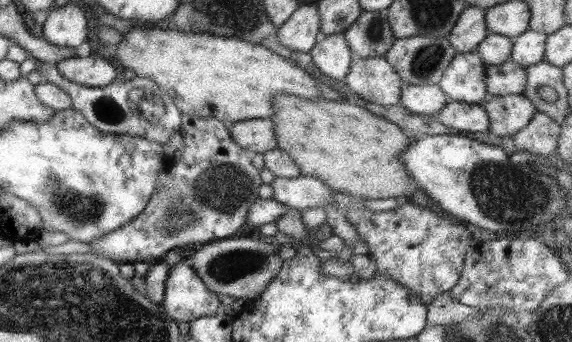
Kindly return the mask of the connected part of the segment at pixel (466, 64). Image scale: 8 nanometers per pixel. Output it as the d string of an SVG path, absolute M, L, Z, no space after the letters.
M475 50L457 52L444 68L437 85L451 101L481 105L486 92L485 71Z

